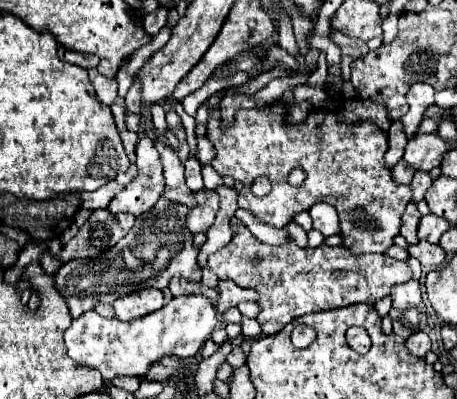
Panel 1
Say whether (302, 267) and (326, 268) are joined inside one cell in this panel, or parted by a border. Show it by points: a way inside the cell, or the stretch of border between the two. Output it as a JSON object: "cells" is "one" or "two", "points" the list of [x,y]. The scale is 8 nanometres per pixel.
{"cells":"one","points":[[316,260]]}

